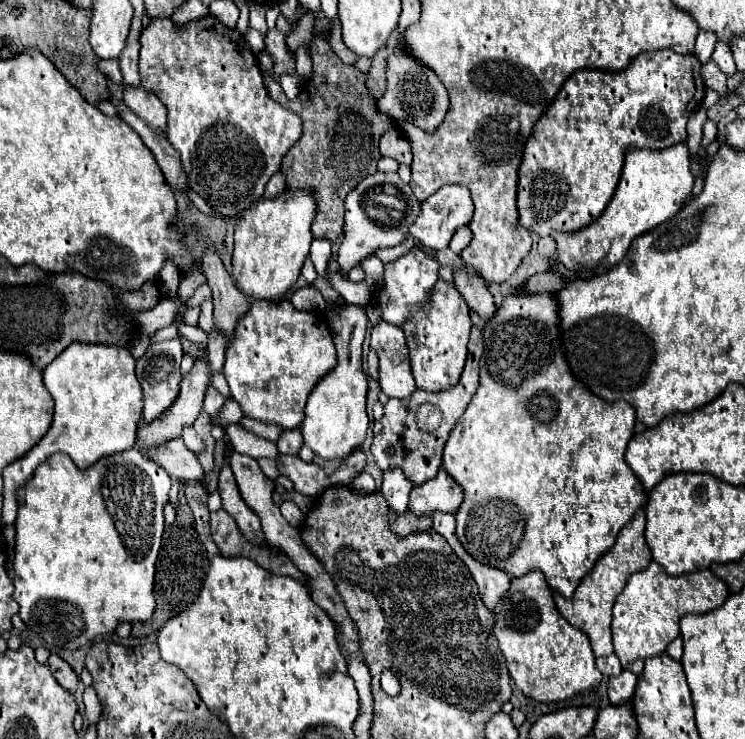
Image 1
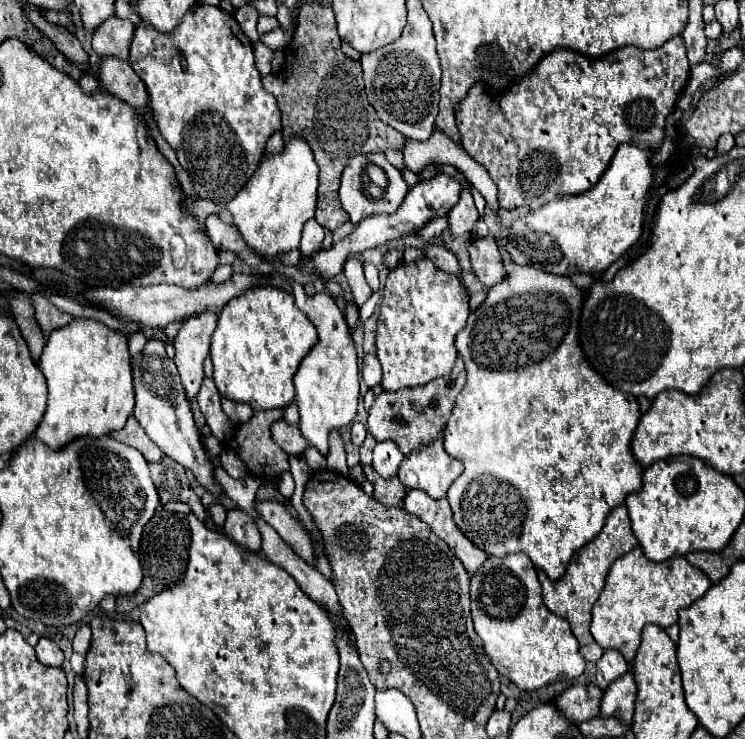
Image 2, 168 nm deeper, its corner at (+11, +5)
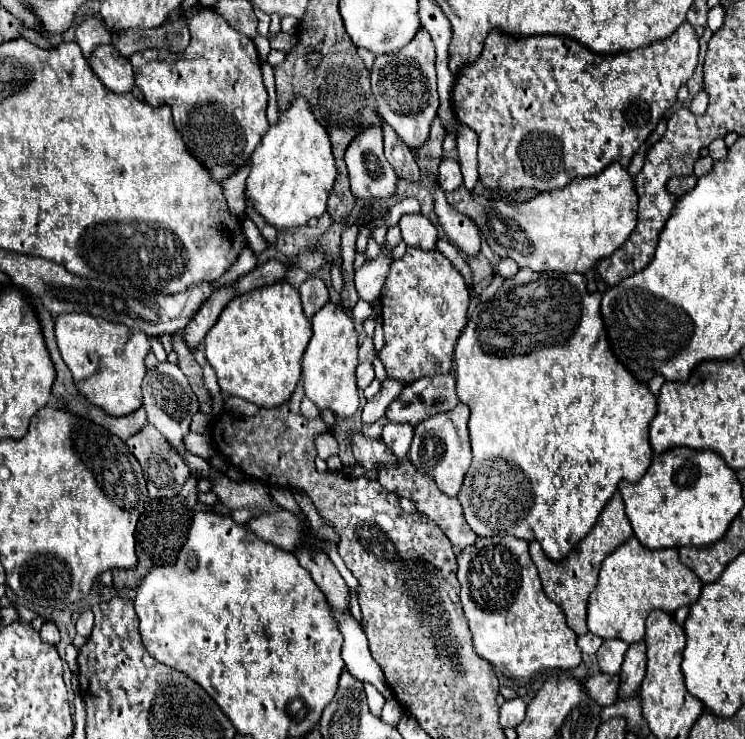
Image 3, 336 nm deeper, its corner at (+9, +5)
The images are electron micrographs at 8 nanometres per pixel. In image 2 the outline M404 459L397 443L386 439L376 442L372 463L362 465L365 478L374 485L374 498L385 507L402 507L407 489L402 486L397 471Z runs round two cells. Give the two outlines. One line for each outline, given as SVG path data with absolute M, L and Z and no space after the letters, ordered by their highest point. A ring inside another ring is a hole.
M386 439L386 441L376 442L373 448L373 461L371 464L381 478L388 480L397 476L400 463L404 459L405 455L397 447L397 443Z
M372 464L362 465L365 478L374 485L374 498L385 507L402 507L406 488L402 486L400 478L384 479L377 474Z

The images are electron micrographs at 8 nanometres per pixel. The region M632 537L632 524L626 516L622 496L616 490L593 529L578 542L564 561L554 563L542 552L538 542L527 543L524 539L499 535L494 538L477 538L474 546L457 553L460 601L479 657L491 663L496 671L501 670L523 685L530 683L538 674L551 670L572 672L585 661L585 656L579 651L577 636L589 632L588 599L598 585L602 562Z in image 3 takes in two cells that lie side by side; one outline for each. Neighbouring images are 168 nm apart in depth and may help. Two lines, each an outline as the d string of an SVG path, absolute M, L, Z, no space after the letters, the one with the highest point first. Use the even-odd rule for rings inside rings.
M616 490L610 502L600 513L600 517L598 517L593 529L584 539L578 542L578 545L570 551L564 561L554 563L549 559L549 556L542 552L538 542L529 543L529 553L534 565L537 567L547 599L551 599L554 604L560 607L560 610L564 612L567 625L575 631L577 636L589 632L587 627L588 599L590 593L593 593L596 585L598 585L602 562L632 537L634 537L632 524L626 516L622 496L620 496L619 490Z
M495 535L494 538L477 538L474 546L467 547L467 550L457 553L457 564L457 577L461 585L460 601L473 637L475 651L478 652L479 657L491 663L496 671L501 670L503 674L513 678L513 680L517 680L519 684L526 685L534 680L538 674L549 673L551 670L567 670L572 672L580 663L585 661L585 656L579 651L577 634L567 625L564 612L551 599L547 599L547 595L544 593L537 567L534 565L529 553L529 543L526 540L499 535Z

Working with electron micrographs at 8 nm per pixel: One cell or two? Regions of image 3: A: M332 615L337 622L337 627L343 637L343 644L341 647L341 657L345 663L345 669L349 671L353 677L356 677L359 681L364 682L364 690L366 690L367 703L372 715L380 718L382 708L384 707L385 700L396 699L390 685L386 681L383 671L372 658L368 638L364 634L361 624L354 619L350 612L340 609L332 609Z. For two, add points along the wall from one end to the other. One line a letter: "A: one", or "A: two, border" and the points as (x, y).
A: two, border (364, 682), (372, 685), (385, 699)

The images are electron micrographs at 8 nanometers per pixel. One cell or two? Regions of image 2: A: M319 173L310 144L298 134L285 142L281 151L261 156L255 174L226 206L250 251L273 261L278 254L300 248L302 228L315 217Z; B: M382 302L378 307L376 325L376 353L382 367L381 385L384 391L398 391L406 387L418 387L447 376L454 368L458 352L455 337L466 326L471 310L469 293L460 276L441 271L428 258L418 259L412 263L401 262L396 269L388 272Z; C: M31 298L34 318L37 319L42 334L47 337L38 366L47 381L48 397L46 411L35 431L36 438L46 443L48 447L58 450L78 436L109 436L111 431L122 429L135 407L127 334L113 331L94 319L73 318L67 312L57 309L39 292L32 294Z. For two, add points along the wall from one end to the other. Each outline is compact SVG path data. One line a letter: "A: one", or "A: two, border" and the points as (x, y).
A: one
B: one
C: two, border (73, 318), (66, 325), (56, 328), (47, 338)

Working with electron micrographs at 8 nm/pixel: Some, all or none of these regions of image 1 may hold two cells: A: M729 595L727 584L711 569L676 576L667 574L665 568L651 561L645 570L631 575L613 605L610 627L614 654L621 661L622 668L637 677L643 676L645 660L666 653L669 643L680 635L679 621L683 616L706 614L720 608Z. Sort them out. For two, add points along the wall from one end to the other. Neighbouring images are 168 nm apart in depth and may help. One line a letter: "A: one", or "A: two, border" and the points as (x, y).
A: one

